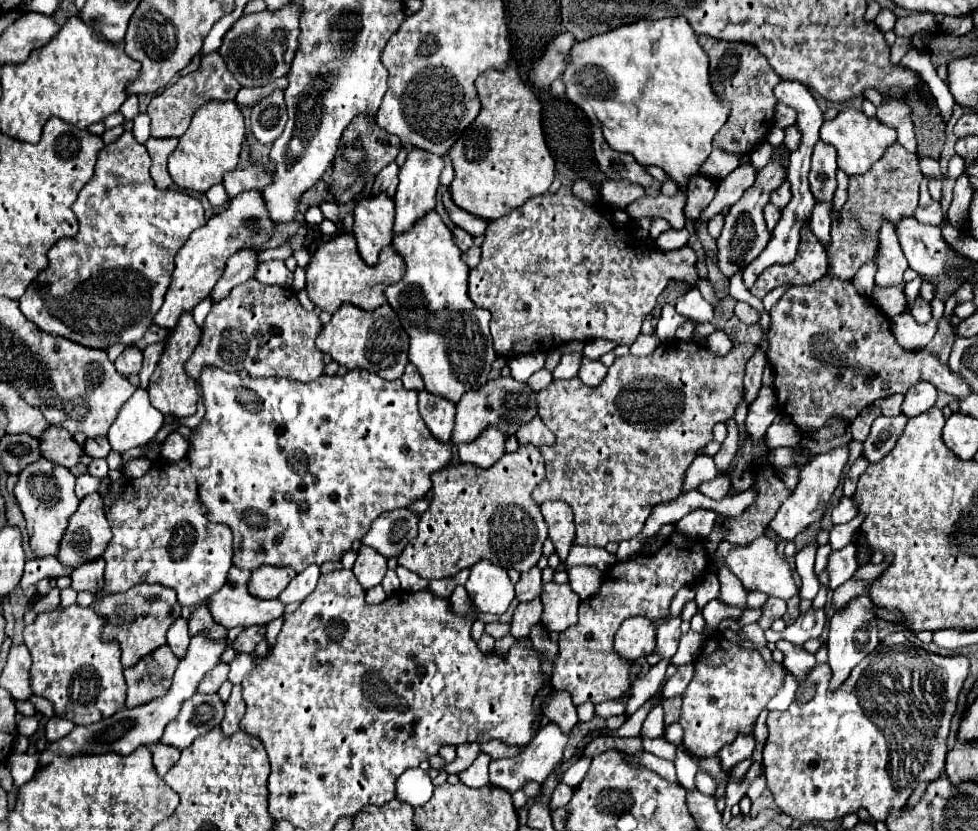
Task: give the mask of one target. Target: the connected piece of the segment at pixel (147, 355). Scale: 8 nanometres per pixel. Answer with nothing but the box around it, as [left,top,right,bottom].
[139,339,167,389]

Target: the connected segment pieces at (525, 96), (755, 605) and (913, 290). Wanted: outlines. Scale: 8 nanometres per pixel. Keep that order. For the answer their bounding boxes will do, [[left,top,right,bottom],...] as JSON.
[[449,61,555,221],[747,591,767,609],[903,276,923,313]]

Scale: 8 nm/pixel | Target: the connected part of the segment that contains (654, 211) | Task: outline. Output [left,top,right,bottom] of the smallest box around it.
[625,191,685,229]

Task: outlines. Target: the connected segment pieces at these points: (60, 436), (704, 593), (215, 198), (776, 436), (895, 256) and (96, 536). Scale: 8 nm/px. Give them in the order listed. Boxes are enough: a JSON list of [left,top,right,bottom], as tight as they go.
[[41,425,85,469],[695,573,719,609],[205,183,229,207],[765,417,797,451],[875,219,909,287],[59,493,111,567]]

